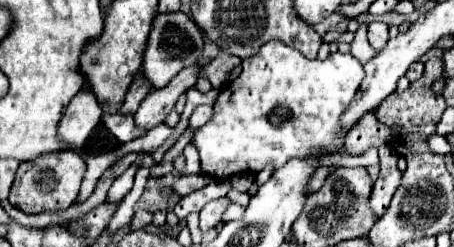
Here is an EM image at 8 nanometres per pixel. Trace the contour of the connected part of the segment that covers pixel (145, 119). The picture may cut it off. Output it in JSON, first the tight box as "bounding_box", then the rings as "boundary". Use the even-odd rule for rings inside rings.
{"bounding_box":[134,67,200,131],"boundary":[[[186,67],[182,69],[166,87],[156,89],[154,93],[146,95],[144,101],[140,103],[138,111],[134,113],[134,123],[140,131],[150,131],[156,125],[164,123],[166,115],[172,111],[176,99],[190,87],[194,87],[196,79],[198,79],[200,67]]]}

